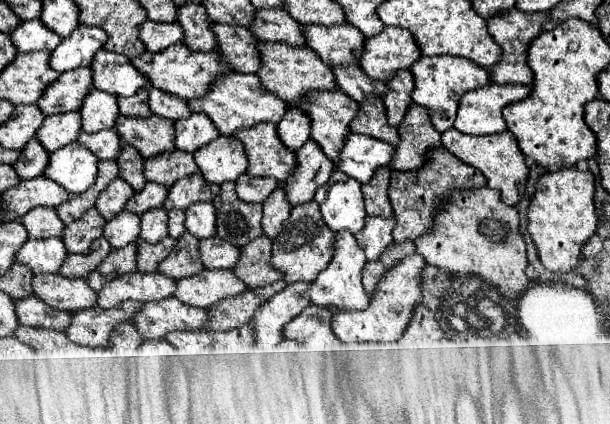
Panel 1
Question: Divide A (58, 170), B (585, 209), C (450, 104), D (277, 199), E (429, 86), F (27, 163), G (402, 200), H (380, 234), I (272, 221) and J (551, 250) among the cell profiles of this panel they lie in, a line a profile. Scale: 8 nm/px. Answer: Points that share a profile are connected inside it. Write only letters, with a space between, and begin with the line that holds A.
A
B J
C E
D I
F
G
H

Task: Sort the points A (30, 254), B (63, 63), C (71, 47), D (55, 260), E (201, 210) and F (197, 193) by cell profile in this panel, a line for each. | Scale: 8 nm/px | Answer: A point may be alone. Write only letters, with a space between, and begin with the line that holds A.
A D
B C
E
F

